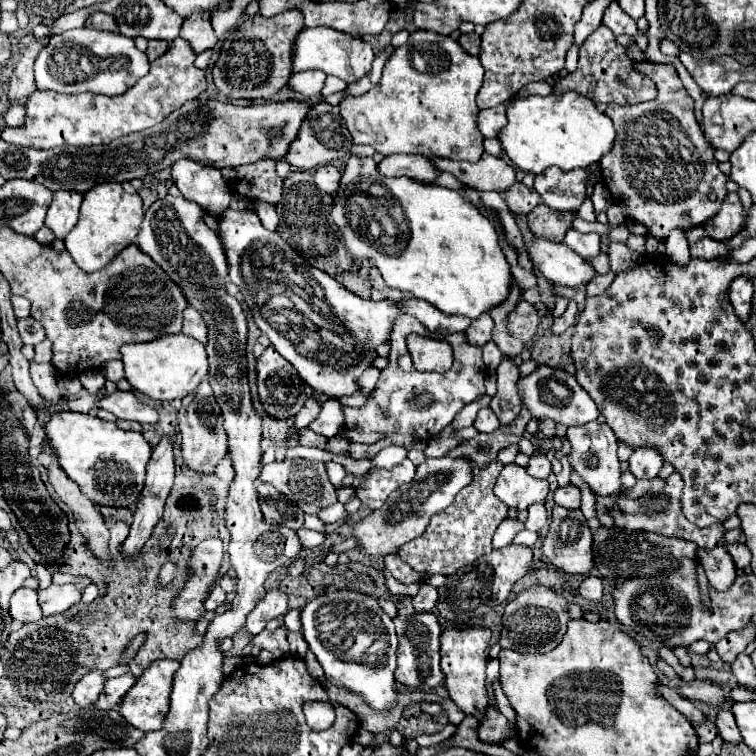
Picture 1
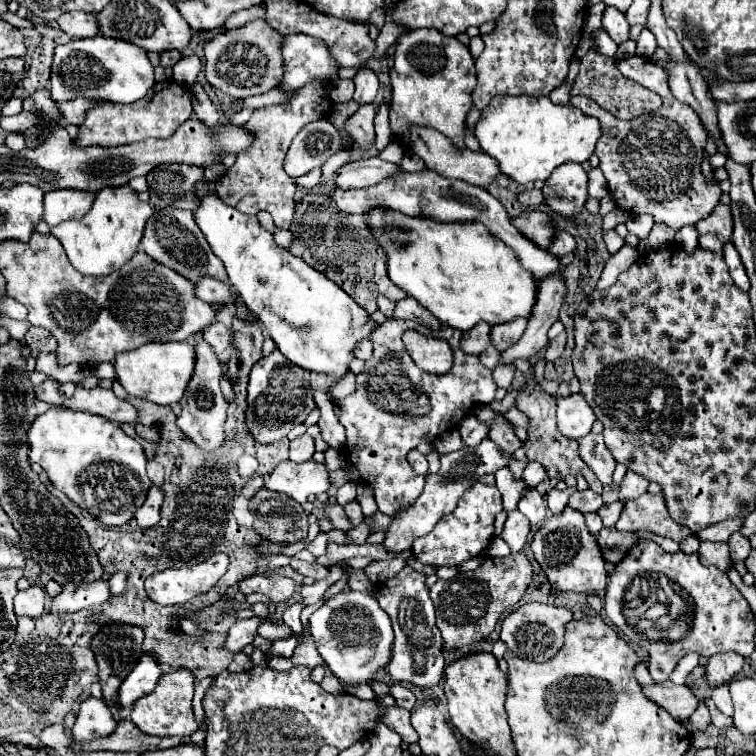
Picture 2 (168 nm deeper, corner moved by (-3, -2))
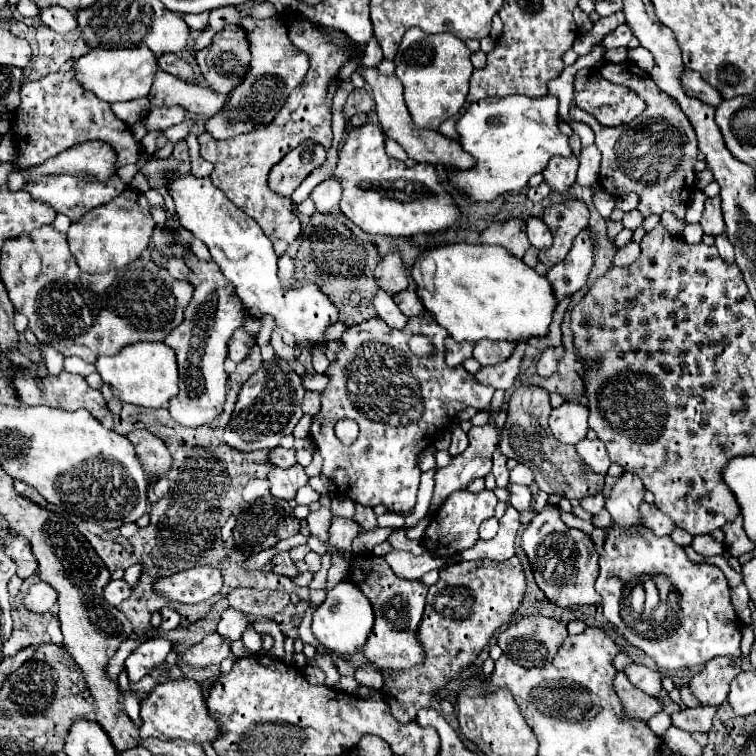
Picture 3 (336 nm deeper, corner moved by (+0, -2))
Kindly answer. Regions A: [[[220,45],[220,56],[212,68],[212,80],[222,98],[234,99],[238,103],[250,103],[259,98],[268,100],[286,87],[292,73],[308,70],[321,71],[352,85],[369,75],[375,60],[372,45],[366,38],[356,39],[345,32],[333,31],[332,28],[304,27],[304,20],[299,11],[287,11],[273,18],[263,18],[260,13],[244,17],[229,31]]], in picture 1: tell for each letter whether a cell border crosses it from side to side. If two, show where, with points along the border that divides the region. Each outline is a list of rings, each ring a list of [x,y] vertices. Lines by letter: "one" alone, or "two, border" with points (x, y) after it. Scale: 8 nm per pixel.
A: two, border (305, 27), (295, 36), (293, 42), (291, 51), (291, 69), (293, 72)

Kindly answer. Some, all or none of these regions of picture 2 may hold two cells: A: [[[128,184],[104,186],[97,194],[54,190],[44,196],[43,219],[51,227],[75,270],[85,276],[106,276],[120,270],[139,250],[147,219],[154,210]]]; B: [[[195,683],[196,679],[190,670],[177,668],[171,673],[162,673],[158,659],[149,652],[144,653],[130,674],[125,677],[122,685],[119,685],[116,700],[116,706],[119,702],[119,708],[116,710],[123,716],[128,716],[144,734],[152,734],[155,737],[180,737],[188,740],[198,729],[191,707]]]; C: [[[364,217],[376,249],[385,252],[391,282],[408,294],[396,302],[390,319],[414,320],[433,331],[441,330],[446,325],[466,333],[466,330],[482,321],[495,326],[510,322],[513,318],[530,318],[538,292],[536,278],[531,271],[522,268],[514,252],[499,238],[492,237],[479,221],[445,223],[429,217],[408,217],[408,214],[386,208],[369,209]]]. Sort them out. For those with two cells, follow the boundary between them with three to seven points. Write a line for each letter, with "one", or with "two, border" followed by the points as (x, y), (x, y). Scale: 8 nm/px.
A: two, border (95, 195), (93, 203), (83, 217), (67, 219), (51, 227)
B: two, border (162, 673), (154, 687), (131, 705), (128, 716)
C: two, border (407, 295), (414, 297), (443, 325)

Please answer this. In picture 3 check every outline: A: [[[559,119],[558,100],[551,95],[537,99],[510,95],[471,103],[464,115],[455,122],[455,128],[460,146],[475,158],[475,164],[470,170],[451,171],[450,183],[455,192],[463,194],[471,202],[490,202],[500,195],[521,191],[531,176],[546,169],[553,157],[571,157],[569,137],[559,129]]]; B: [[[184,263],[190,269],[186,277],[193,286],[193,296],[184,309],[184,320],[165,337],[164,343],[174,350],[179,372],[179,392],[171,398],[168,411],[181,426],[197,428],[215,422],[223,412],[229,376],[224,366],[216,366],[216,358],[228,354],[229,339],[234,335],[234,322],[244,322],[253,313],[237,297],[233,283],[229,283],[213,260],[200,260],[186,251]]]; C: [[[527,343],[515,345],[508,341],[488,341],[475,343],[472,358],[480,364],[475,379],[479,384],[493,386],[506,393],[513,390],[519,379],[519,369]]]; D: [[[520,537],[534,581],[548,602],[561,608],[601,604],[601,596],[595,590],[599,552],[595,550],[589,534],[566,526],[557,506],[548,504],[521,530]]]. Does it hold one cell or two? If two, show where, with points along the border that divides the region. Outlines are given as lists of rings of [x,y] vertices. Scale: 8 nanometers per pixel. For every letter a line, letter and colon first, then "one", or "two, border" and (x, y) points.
A: one
B: one
C: two, border (515, 345), (512, 352), (505, 359), (495, 364), (481, 367)
D: one

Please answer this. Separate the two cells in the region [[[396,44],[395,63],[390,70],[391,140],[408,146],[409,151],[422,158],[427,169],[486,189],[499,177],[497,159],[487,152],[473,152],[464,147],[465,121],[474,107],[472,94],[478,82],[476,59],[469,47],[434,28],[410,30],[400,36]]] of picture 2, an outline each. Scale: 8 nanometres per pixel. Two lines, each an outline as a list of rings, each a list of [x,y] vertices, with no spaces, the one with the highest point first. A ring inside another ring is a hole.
[[[434,28],[410,30],[396,42],[394,66],[390,70],[392,97],[389,101],[389,128],[392,141],[409,146],[412,129],[438,130],[458,150],[464,149],[466,120],[474,107],[473,90],[477,86],[475,62],[469,47],[456,37],[441,34]]]
[[[414,127],[412,129],[409,151],[422,158],[427,169],[434,170],[437,174],[442,174],[448,178],[464,180],[468,184],[487,188],[493,181],[496,181],[500,174],[499,164],[496,158],[492,158],[487,152],[473,152],[466,148],[458,150],[447,136],[440,134],[438,130],[424,127]]]

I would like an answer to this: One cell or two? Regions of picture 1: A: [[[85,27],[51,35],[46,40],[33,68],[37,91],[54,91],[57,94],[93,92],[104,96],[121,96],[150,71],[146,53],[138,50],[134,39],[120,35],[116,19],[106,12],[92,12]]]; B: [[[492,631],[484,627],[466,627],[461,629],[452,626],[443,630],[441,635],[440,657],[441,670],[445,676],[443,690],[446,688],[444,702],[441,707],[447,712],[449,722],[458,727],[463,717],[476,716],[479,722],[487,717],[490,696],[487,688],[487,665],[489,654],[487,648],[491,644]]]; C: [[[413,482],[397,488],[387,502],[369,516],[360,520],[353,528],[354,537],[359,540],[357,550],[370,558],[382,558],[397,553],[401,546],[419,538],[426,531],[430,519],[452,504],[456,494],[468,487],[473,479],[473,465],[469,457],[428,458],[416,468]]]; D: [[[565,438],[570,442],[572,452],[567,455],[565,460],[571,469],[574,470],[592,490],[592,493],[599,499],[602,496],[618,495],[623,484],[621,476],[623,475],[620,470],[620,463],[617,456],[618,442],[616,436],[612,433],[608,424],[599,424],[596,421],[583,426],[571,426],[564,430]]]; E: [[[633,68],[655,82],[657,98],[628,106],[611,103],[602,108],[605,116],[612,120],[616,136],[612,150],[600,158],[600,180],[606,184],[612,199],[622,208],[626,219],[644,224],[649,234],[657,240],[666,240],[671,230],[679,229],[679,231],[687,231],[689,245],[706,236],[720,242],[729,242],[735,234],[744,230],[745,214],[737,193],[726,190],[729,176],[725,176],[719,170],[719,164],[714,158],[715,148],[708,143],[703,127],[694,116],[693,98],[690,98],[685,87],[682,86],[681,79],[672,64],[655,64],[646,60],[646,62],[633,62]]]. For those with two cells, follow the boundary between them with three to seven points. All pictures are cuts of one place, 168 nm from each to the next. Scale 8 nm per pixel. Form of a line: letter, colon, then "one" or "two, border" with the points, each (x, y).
A: two, border (85, 27), (101, 29), (117, 32)
B: two, border (445, 696), (455, 705), (465, 715)
C: one
D: one
E: two, border (728, 191), (723, 197), (719, 209), (711, 217), (686, 230)

